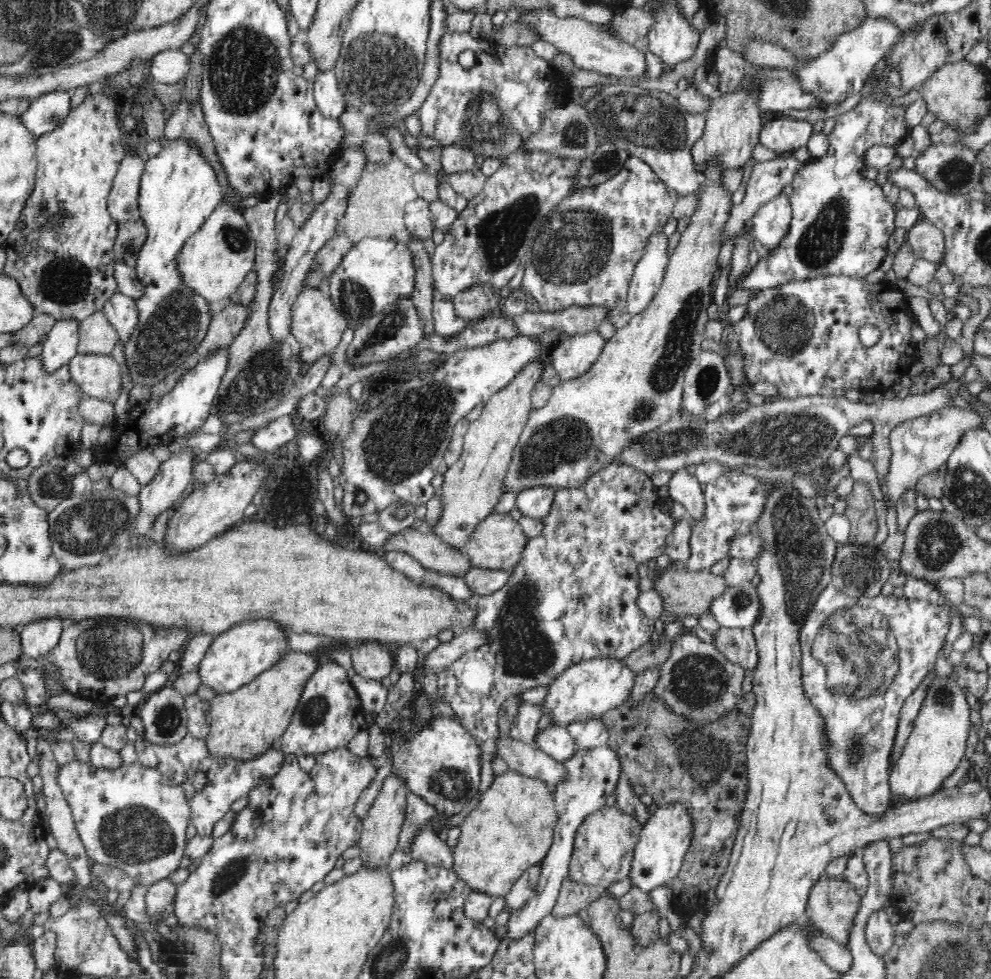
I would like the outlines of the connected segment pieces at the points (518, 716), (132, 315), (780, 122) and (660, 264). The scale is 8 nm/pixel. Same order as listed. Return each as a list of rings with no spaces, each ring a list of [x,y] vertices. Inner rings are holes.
[[[521,701],[516,709],[511,728],[508,730],[512,738],[527,743],[532,742],[540,727],[540,719],[545,716],[544,707],[544,703],[534,704],[534,702]]]
[[[114,292],[103,304],[103,313],[118,329],[119,338],[126,342],[137,321],[135,298],[122,292]]]
[[[772,118],[763,123],[759,132],[759,144],[789,156],[788,152],[807,146],[812,134],[814,134],[814,126],[810,121]]]
[[[652,231],[643,242],[627,293],[626,311],[632,315],[642,312],[662,285],[670,256],[668,240],[666,232]]]

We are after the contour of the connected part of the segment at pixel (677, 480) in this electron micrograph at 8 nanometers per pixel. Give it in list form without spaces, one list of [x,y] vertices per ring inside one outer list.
[[[683,469],[681,473],[674,472],[666,484],[666,496],[678,500],[686,508],[686,514],[696,515],[701,513],[703,507],[702,491],[703,484],[699,482],[695,474],[690,474]]]

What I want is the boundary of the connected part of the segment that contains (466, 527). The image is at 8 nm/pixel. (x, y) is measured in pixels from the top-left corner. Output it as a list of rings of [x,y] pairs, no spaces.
[[[536,360],[534,364],[526,366],[520,376],[514,378],[506,388],[493,394],[493,397],[482,407],[482,412],[470,424],[466,433],[460,458],[451,466],[443,468],[444,476],[439,492],[441,509],[436,522],[430,526],[429,532],[435,534],[438,540],[455,554],[465,555],[466,546],[472,540],[472,534],[478,526],[492,516],[506,494],[506,480],[510,466],[514,462],[514,452],[520,442],[529,422],[531,392],[536,381],[542,375],[544,365]]]

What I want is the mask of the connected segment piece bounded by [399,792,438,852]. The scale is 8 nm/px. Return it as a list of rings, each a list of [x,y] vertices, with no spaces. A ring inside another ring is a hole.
[[[413,793],[408,795],[406,814],[401,824],[401,833],[399,834],[399,847],[405,852],[405,846],[409,838],[423,825],[438,825],[430,822],[429,819],[436,816],[437,810],[434,805],[428,803],[422,795]]]

